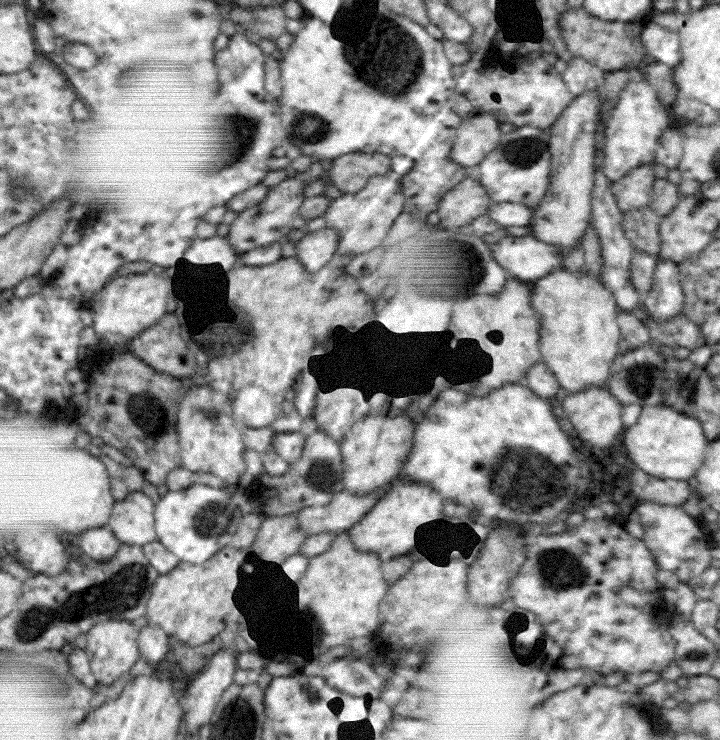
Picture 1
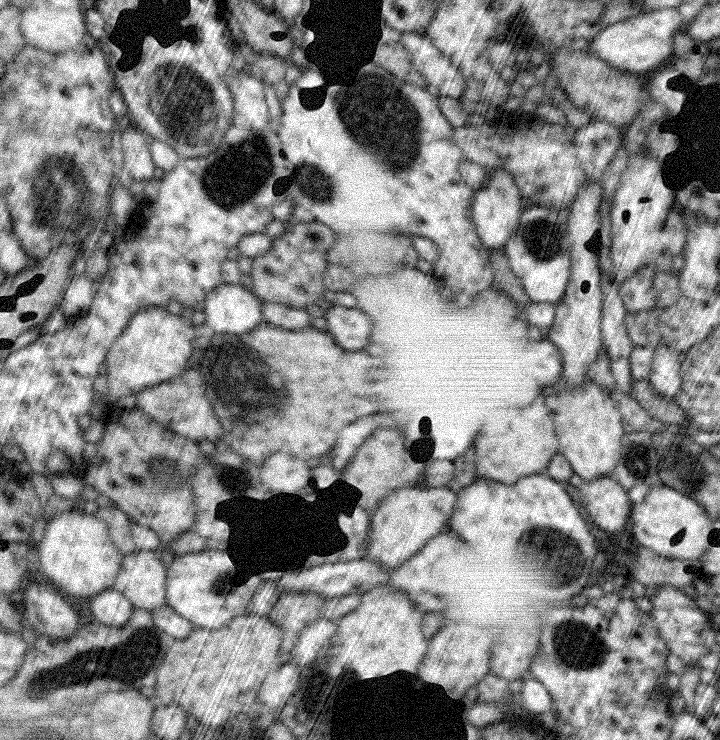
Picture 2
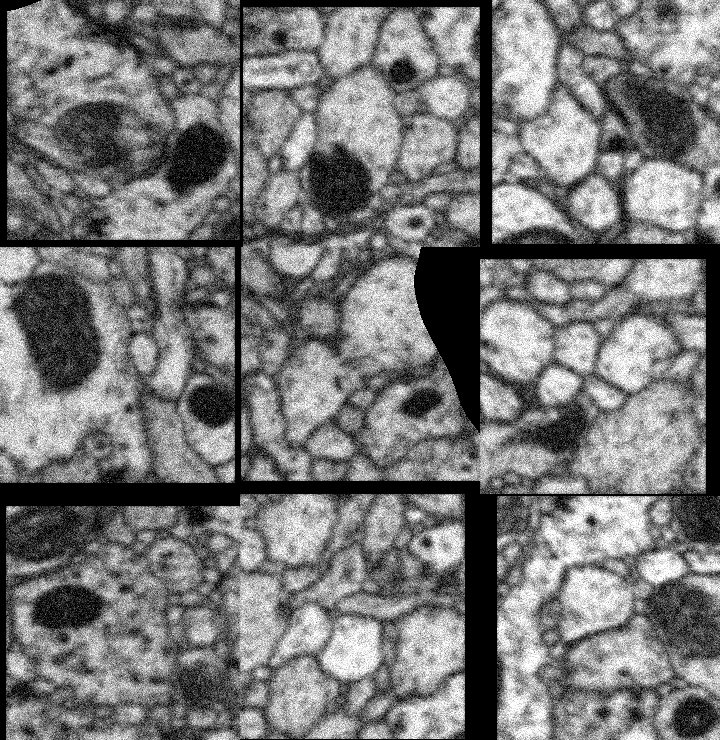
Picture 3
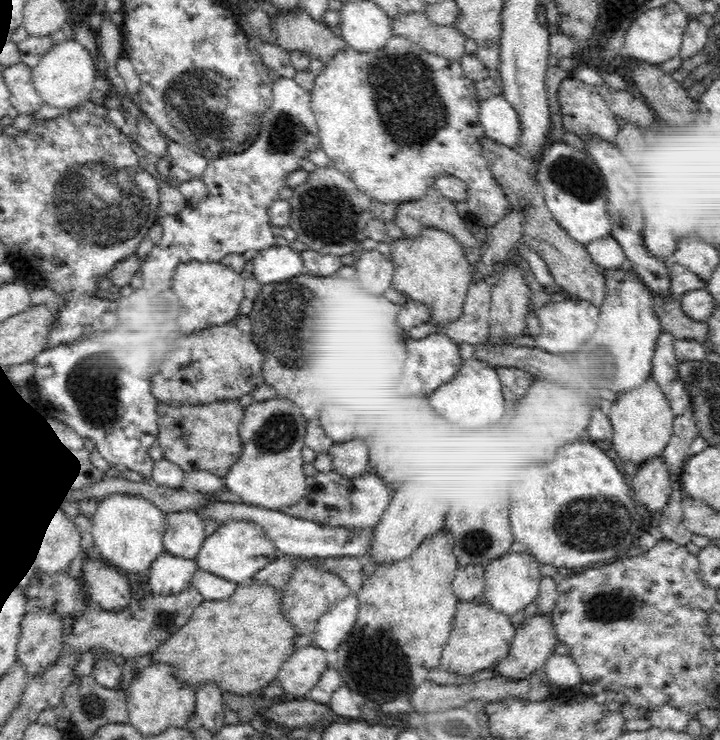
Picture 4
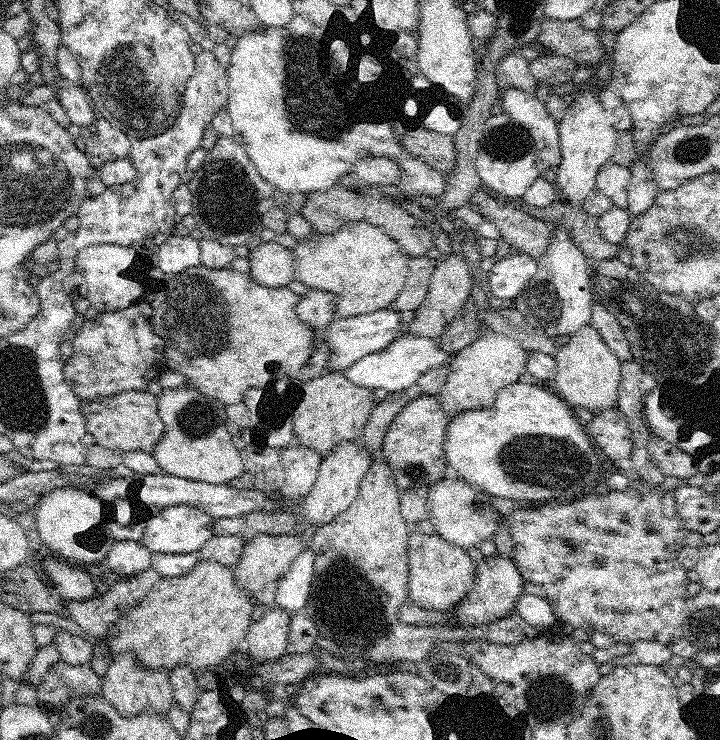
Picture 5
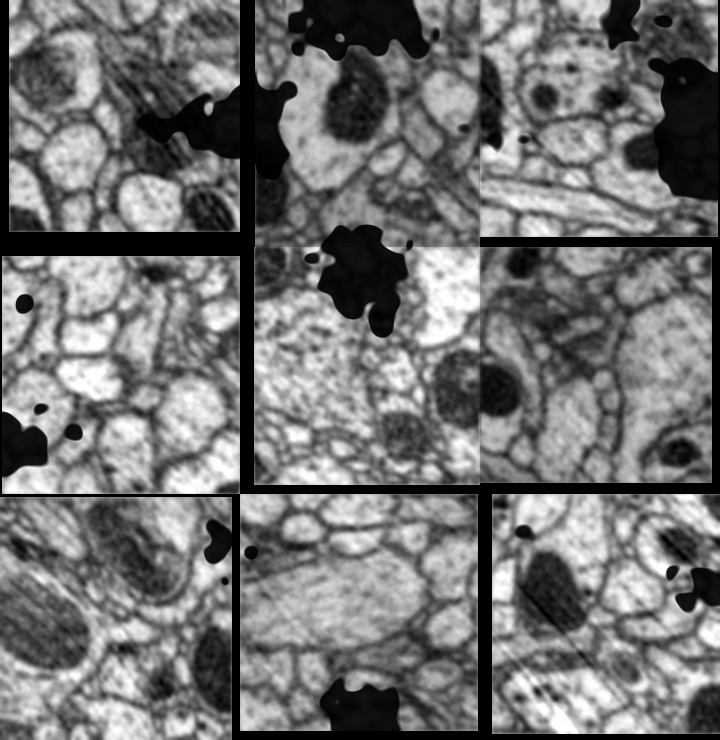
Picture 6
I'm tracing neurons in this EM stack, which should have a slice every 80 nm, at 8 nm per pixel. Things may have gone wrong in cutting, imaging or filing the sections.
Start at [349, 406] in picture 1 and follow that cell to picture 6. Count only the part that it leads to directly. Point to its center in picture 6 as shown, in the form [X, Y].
[29, 417]

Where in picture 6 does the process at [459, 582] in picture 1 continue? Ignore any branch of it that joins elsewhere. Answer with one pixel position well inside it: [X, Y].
[631, 590]

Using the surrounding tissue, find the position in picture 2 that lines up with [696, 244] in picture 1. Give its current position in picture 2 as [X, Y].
[697, 342]

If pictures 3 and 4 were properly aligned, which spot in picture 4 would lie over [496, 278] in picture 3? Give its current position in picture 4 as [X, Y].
[121, 458]

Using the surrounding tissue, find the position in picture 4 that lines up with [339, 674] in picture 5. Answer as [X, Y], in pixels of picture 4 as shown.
[360, 724]

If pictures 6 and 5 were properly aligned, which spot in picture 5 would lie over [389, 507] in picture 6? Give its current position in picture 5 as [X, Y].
[195, 529]

